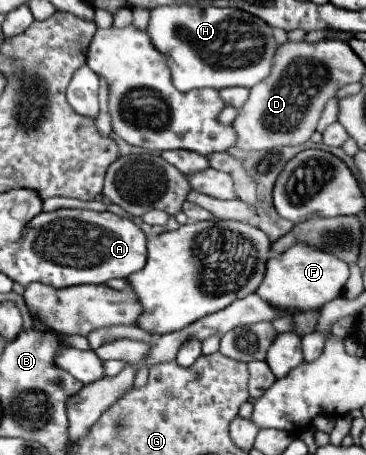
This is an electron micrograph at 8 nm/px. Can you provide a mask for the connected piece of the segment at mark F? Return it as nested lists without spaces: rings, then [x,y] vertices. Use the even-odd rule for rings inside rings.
[[[297,243],[279,257],[271,257],[267,261],[267,273],[257,289],[257,295],[279,311],[287,313],[315,311],[321,309],[325,303],[333,301],[335,297],[339,297],[347,279],[349,279],[347,263],[339,261],[335,255],[329,255],[325,251],[315,251],[315,247]]]

